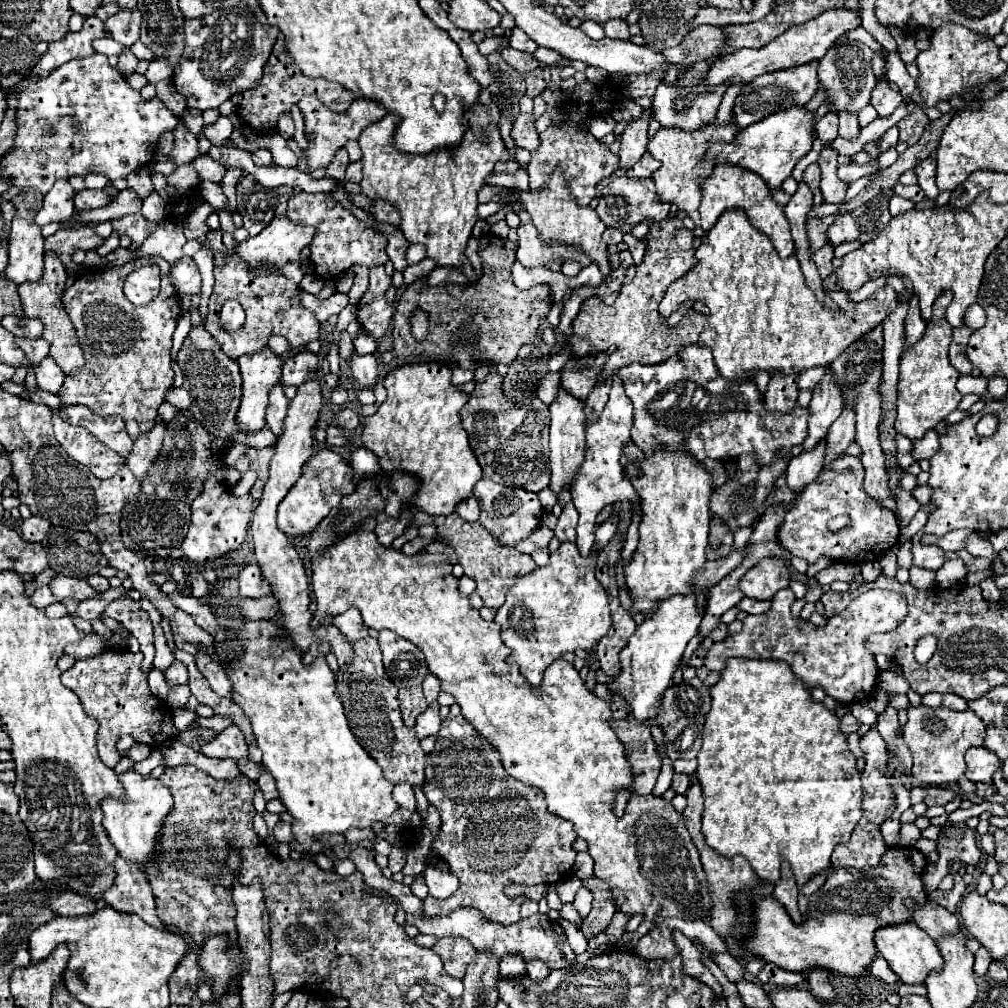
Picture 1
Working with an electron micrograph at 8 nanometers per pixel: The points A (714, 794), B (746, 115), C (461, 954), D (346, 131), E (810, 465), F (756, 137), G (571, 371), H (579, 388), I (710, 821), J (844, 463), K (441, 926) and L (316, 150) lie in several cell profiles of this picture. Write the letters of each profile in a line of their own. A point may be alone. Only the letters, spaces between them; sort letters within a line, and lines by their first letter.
A I
B
C
D L
E
F
G H
J
K

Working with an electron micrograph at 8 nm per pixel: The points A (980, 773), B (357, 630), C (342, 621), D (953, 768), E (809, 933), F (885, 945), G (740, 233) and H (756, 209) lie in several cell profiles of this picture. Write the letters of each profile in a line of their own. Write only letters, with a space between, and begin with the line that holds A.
A
B C
D
E
F
G
H

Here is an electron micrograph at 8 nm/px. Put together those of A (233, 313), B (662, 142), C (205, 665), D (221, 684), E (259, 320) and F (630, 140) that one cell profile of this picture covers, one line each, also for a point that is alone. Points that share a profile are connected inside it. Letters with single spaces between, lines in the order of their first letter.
A
B
C D
E
F

